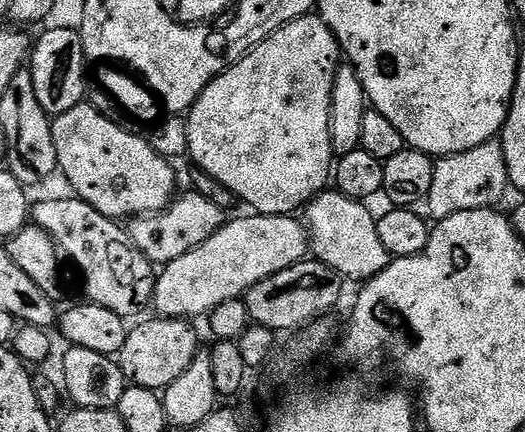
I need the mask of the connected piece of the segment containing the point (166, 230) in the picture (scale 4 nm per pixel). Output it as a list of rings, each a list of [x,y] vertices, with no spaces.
[[[186,192],[186,196],[178,195],[164,212],[138,216],[128,221],[127,231],[133,245],[155,266],[164,266],[175,262],[175,258],[183,258],[183,254],[207,242],[207,238],[211,238],[211,234],[218,232],[225,224],[226,209],[215,206],[215,202],[203,198],[198,192]]]

